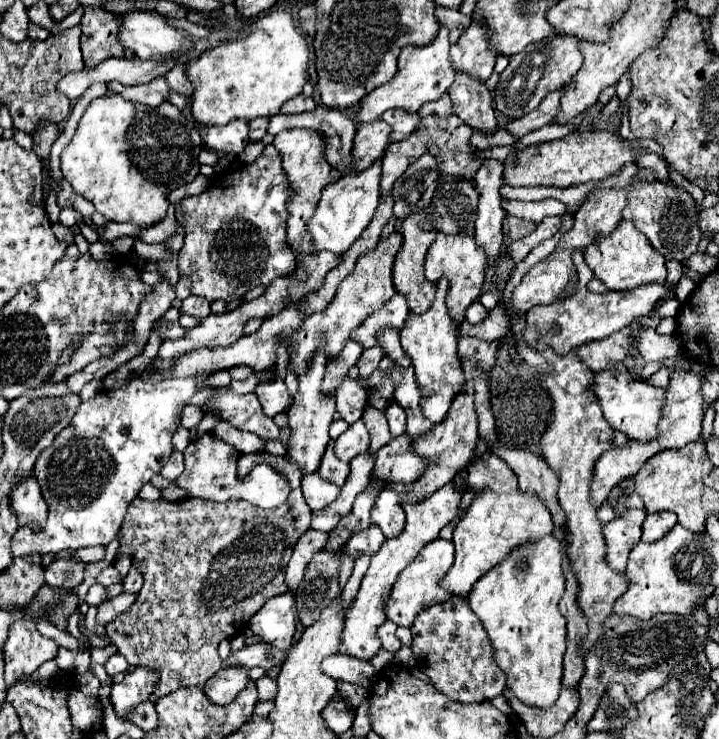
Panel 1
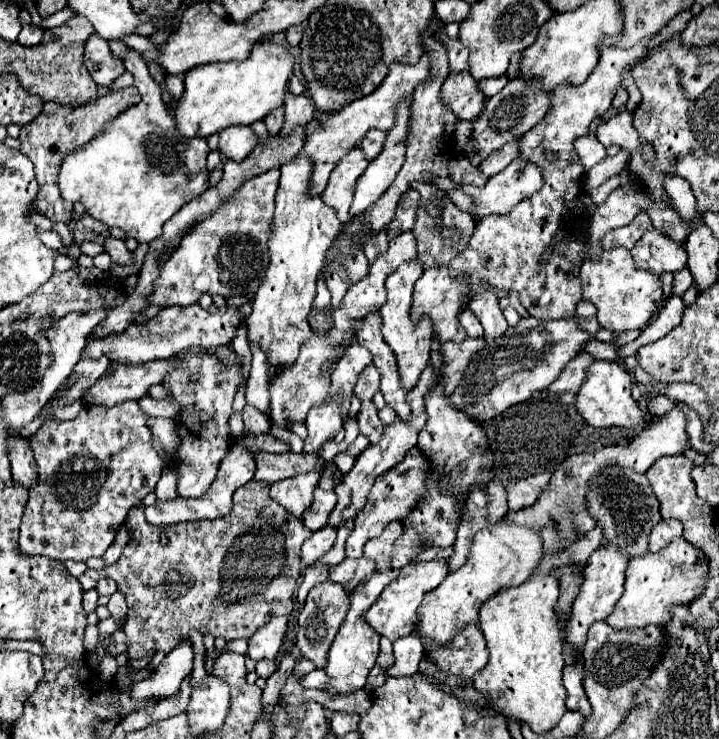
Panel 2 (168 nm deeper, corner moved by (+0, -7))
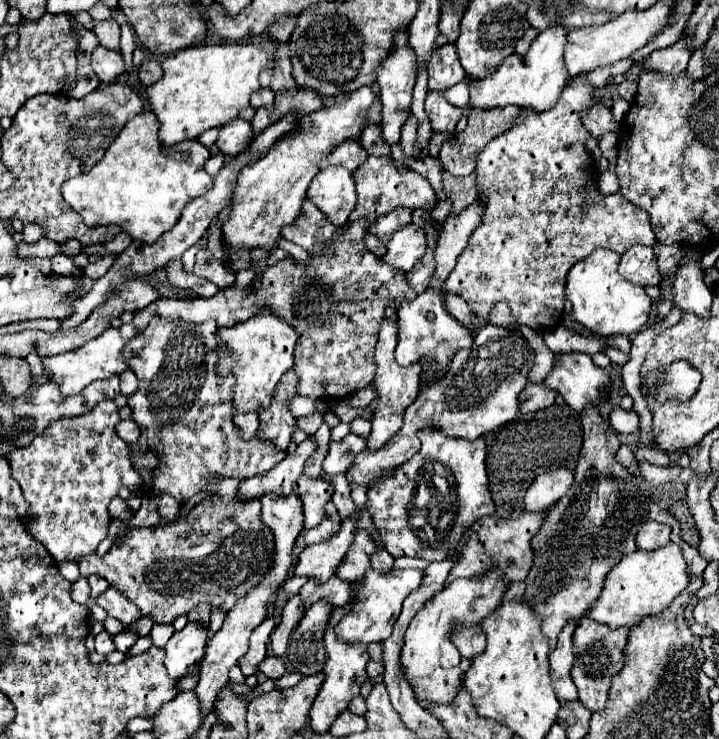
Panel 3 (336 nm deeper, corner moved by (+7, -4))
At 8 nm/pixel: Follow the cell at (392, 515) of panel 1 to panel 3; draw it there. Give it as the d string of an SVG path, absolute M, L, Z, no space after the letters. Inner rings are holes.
M360 529L360 535L354 539L354 545L350 547L350 553L346 553L346 561L338 567L338 575L346 577L346 581L356 583L360 581L366 571L370 569L370 557L380 549L380 543L370 537L368 531Z

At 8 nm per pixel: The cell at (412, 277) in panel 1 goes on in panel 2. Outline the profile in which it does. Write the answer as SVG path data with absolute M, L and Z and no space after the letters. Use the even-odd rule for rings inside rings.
M419 260L411 262L411 264L401 264L401 268L397 268L397 272L393 272L387 278L387 302L385 306L379 310L379 316L383 318L383 338L385 342L391 346L395 358L397 358L397 366L401 368L401 384L405 384L405 388L413 388L413 384L417 384L421 372L425 370L427 362L429 362L429 352L431 352L431 338L433 338L433 328L431 328L431 320L421 320L421 324L415 324L411 320L409 314L409 306L411 306L411 294L413 294L413 286L421 276L421 264Z

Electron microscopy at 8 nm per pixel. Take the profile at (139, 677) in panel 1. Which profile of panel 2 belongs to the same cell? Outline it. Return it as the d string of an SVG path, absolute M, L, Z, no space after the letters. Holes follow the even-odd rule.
M191 640L181 642L177 648L173 648L173 652L169 652L163 658L163 662L157 666L157 670L149 678L133 686L131 696L135 700L173 696L181 686L183 678L193 672L193 658L195 658L193 642Z

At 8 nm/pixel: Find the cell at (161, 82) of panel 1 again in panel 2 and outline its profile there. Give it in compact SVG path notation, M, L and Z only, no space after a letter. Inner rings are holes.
M135 86L125 88L125 90L113 90L107 92L105 96L91 100L83 106L61 106L57 102L45 102L41 114L31 120L29 124L21 126L21 154L29 156L29 160L35 166L35 178L39 182L39 192L37 192L37 200L33 202L33 210L47 216L51 222L65 222L65 224L75 224L73 230L73 242L81 244L85 240L89 242L97 242L103 244L111 234L109 228L97 220L93 220L91 216L81 216L79 220L73 220L73 204L63 200L61 192L59 192L59 184L57 184L57 176L61 170L61 162L65 156L73 154L77 148L83 148L85 144L89 144L97 134L101 134L105 130L105 124L109 124L109 120L113 120L113 116L121 114L125 108L133 106L139 102L139 92Z

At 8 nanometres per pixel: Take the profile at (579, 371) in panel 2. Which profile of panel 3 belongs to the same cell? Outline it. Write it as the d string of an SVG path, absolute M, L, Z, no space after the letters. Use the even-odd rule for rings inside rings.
M544 379L538 383L528 383L526 389L522 391L522 413L532 413L538 409L546 409L554 403L558 393L554 389L546 387Z

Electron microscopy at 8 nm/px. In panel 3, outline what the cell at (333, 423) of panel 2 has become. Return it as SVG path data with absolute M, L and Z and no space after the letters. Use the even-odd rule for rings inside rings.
M308 435L294 453L290 453L284 461L280 461L276 467L272 467L264 475L256 475L250 479L244 479L240 483L240 499L250 499L250 497L260 497L262 493L278 493L286 495L292 491L294 483L302 475L302 467L306 459L318 449L318 443L314 435Z

